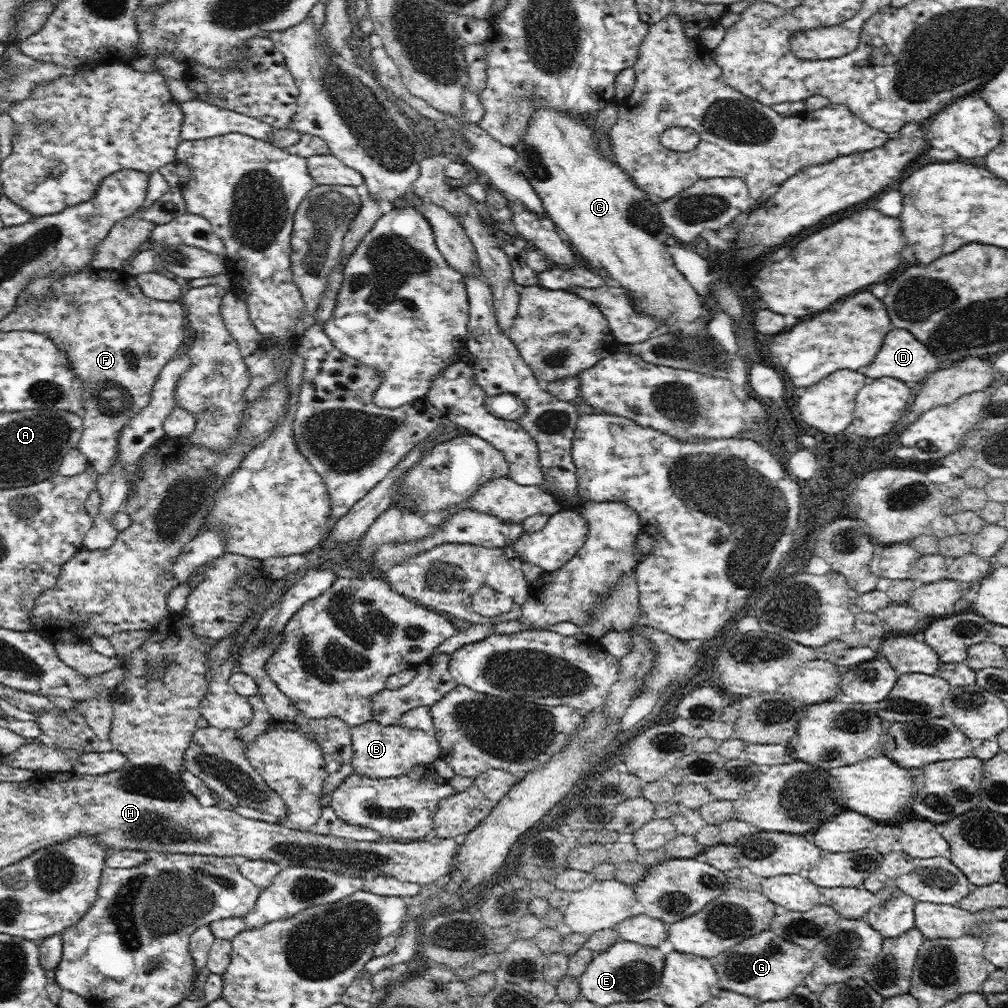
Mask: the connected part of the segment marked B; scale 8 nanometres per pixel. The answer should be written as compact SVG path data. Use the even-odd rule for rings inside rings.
M376 720L351 727L352 766L368 778L392 778L408 774L412 766L431 765L441 758L441 748L435 730L411 729L402 725L384 726Z

